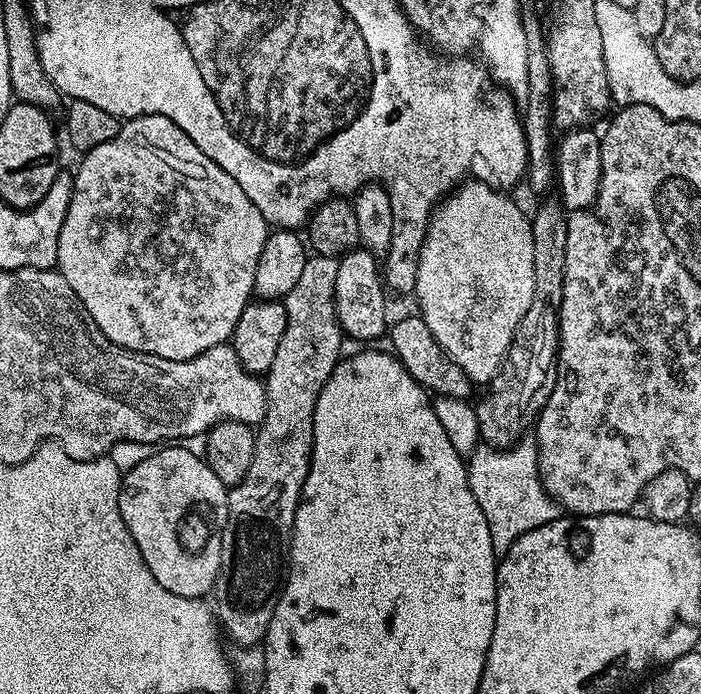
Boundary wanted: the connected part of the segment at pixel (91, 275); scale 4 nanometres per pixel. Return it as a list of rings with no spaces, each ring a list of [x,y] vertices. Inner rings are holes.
[[[133,116],[125,119],[110,142],[94,146],[94,150],[83,153],[79,159],[80,165],[74,168],[66,222],[62,222],[62,234],[58,234],[56,268],[60,276],[70,282],[70,290],[78,294],[78,302],[82,302],[86,314],[90,314],[98,330],[102,330],[110,342],[126,350],[171,360],[189,360],[214,346],[229,343],[234,326],[238,326],[238,318],[242,318],[242,310],[253,299],[258,258],[262,258],[262,246],[266,246],[270,231],[268,221],[262,218],[258,206],[246,198],[242,186],[238,186],[238,182],[234,182],[234,178],[230,178],[230,174],[226,174],[218,162],[206,158],[206,154],[202,154],[202,150],[190,142],[187,134],[165,116]]]

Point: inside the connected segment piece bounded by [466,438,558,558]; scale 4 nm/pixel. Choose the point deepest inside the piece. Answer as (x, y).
(506, 481)

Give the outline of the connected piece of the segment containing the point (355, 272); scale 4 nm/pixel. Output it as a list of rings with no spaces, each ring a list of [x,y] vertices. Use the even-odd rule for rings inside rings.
[[[361,246],[348,252],[338,259],[338,279],[334,281],[334,300],[336,302],[336,321],[340,324],[340,331],[345,337],[352,340],[376,340],[380,335],[385,335],[389,327],[388,300],[384,297],[386,284],[382,279],[382,268],[377,257],[373,256],[367,248]]]

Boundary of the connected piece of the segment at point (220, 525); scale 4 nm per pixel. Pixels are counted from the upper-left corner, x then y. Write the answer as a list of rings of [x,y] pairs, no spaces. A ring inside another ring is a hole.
[[[164,446],[156,454],[147,458],[144,462],[139,462],[138,466],[123,473],[120,482],[120,493],[118,494],[118,506],[122,514],[122,522],[130,530],[134,542],[138,542],[138,550],[154,578],[162,582],[164,587],[178,594],[200,594],[203,597],[209,595],[216,584],[216,579],[220,574],[221,566],[221,538],[224,533],[225,523],[228,520],[229,502],[227,485],[212,470],[210,470],[207,461],[203,457],[192,454],[186,446]]]

